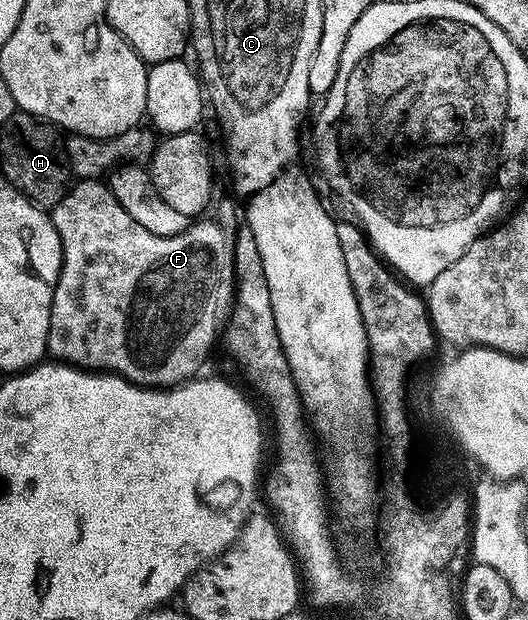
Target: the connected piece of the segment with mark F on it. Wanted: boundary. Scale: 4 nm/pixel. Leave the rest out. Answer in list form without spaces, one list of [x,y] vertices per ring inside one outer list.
[[[75,182],[52,208],[62,242],[62,268],[54,286],[46,350],[51,360],[119,375],[138,387],[177,387],[201,372],[214,338],[230,318],[235,294],[233,248],[214,221],[191,222],[190,228],[172,237],[148,233],[104,184]]]

